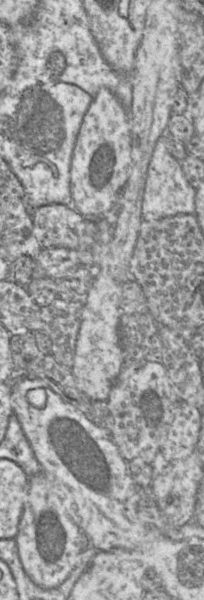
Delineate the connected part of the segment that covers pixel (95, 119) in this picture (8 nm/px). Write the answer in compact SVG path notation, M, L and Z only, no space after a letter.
M103 88L93 98L84 116L72 156L70 187L75 208L62 204L42 205L32 216L33 232L40 246L76 250L85 267L98 267L104 263L117 220L113 205L128 181L130 167L129 113L114 93Z

